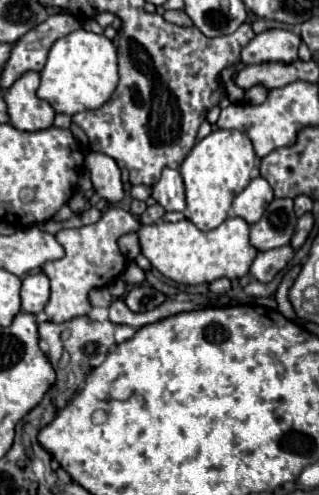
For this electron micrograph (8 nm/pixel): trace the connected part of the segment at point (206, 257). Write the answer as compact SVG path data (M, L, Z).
M229 217L213 231L201 231L187 219L177 223L157 221L139 229L139 241L141 253L151 261L151 265L165 277L183 285L211 283L219 277L239 279L249 273L249 267L259 253L249 243L249 223L241 217Z

